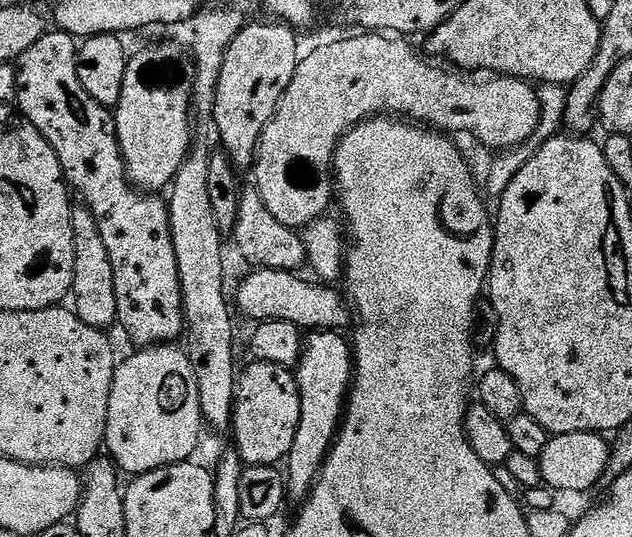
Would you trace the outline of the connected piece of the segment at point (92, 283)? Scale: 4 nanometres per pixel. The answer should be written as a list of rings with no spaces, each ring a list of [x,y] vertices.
[[[76,207],[71,213],[73,218],[73,286],[70,299],[75,300],[73,311],[85,326],[111,330],[116,327],[117,290],[113,286],[113,262],[109,262],[109,252],[105,250],[105,242],[101,242],[100,231],[90,211],[84,207]]]

